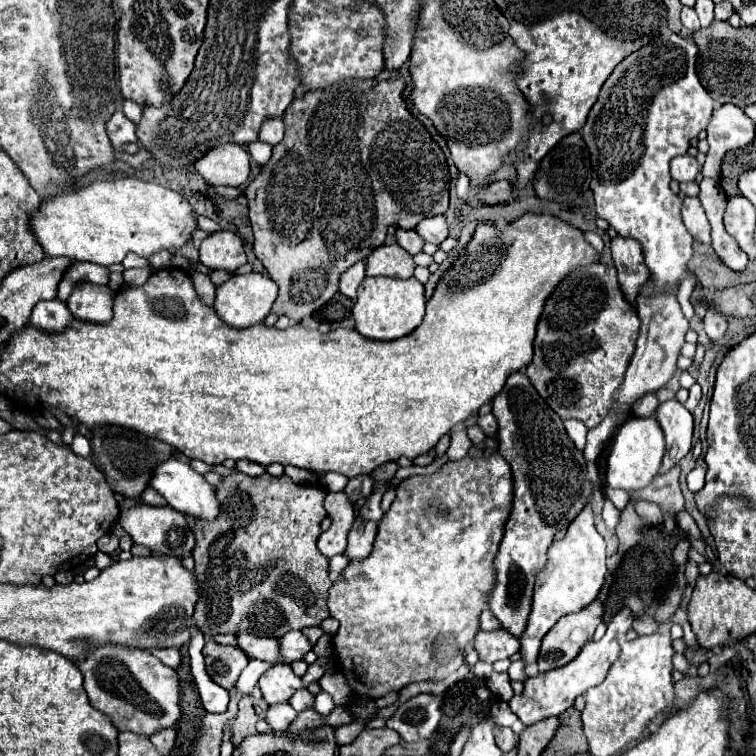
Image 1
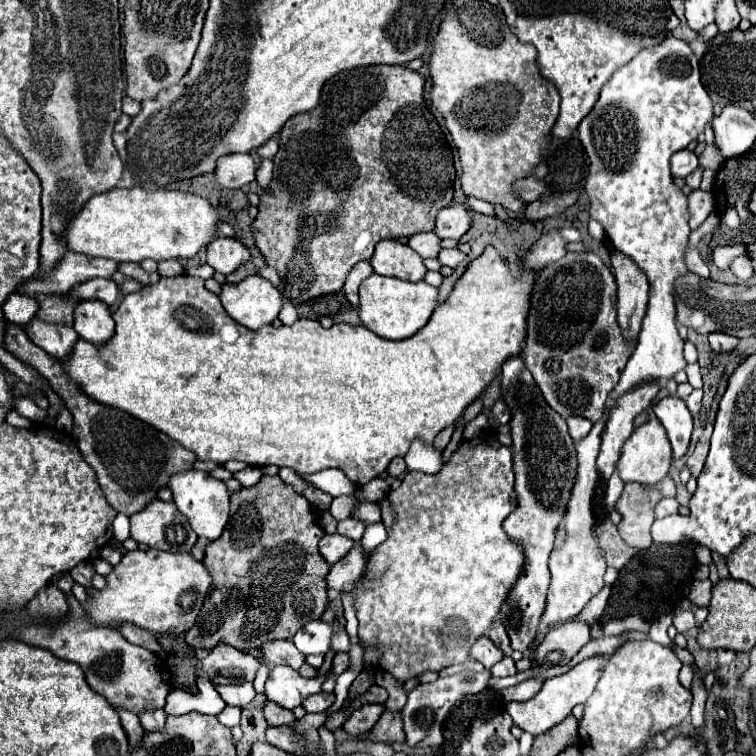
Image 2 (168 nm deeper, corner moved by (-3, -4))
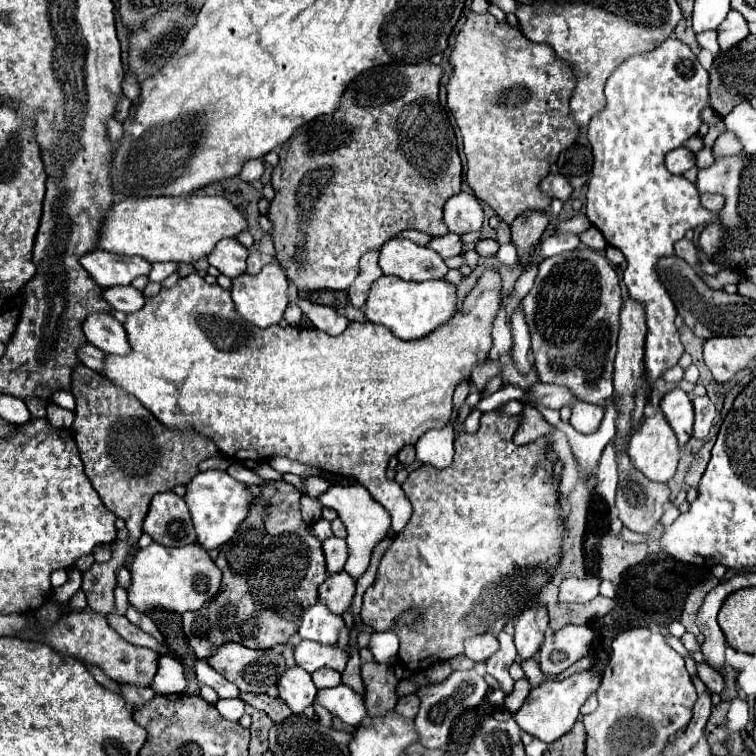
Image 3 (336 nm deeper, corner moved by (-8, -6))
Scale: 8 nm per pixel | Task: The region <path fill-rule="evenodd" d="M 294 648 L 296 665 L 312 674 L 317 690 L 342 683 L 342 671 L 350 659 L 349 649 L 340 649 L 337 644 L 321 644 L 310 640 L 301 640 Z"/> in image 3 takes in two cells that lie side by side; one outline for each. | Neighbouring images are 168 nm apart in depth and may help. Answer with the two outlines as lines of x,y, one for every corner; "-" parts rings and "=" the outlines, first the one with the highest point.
301,640
294,646
295,663
307,673
316,669
330,668
344,671
350,659
349,649
340,649
337,644
321,644
316,641
=
322,668
316,669
312,673
313,683
317,686
317,690
323,688
335,687
342,683
342,672
335,669

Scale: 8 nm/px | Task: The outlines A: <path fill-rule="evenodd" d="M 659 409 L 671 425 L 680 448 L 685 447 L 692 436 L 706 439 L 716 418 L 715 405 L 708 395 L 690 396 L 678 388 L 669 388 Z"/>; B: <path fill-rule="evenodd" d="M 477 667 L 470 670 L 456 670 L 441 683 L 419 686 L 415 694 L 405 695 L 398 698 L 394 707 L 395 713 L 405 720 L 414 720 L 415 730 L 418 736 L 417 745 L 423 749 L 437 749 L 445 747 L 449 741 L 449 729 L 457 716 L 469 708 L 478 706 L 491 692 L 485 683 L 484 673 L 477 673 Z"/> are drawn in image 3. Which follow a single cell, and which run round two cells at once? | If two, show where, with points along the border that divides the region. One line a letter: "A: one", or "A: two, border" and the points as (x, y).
A: two, border (692, 396), (693, 416), (693, 435)
B: two, border (415, 694), (419, 704), (414, 720)

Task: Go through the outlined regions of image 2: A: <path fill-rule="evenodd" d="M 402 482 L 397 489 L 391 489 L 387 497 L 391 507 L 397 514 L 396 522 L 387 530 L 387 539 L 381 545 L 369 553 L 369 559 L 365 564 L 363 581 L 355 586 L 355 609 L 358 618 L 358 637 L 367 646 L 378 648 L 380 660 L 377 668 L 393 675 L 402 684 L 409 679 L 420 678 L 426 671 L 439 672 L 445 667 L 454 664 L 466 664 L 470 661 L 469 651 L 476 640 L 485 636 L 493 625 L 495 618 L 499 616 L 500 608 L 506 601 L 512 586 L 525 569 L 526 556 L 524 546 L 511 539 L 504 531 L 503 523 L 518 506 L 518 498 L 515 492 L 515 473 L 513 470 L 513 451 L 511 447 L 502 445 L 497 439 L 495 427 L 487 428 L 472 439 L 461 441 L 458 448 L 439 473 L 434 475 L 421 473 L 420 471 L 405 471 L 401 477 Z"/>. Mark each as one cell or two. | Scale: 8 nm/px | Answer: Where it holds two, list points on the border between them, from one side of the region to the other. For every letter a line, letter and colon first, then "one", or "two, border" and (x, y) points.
A: one

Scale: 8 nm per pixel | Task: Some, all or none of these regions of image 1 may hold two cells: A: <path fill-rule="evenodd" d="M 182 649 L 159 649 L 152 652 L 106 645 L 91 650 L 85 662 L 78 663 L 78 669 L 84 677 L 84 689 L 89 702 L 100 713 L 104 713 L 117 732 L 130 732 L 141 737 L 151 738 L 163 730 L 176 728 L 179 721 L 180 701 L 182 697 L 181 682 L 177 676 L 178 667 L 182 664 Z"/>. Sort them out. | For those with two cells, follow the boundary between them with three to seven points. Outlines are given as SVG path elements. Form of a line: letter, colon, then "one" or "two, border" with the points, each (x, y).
A: two, border (151, 653), (163, 663), (175, 670)

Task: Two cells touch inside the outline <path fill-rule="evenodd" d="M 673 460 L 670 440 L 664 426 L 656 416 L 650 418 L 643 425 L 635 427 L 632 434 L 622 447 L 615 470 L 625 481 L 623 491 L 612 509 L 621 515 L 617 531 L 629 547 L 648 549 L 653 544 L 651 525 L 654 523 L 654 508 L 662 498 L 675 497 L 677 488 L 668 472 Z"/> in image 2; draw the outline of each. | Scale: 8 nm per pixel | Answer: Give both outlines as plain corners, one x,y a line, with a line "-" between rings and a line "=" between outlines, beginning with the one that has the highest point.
650,414
650,418
643,425
635,427
632,434
622,447
615,470
618,470
620,478
625,482
636,482
642,485
654,485
669,476
668,472
673,460
673,452
670,440
664,426
656,416
=
670,476
654,485
625,482
623,491
612,509
621,515
617,531
629,547
648,549
653,544
651,525
654,508
662,498
675,497
677,488

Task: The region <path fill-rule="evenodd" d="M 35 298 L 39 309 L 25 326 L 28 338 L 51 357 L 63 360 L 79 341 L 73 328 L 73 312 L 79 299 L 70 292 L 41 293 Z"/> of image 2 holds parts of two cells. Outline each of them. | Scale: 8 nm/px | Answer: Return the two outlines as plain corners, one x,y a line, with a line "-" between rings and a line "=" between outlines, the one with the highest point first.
70,292
41,293
35,298
39,305
35,318
47,324
73,326
73,312
79,299
=
38,318
26,324
25,330
34,345
59,360
70,356
79,341
73,326
47,324

